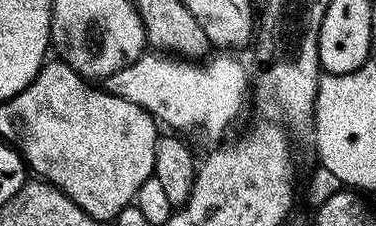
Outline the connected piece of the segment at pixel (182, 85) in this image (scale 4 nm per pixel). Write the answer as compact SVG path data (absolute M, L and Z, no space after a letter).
M146 52L139 61L104 79L103 89L106 94L139 104L158 123L166 122L173 129L170 131L202 130L209 138L221 138L244 112L245 101L250 101L251 78L249 82L244 64L237 59L240 57L229 52L218 54L218 58L210 57L204 64L194 64L161 52Z

